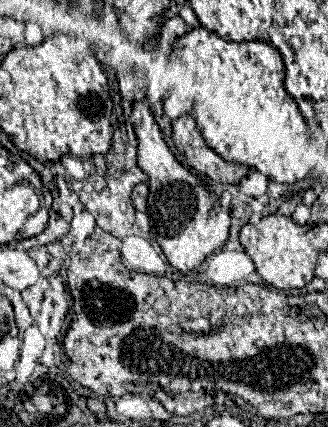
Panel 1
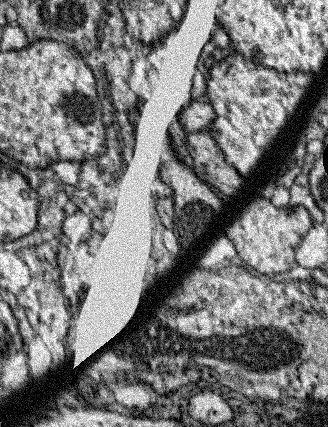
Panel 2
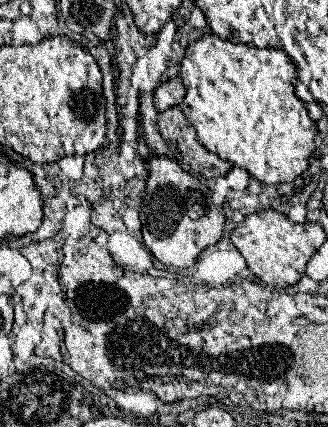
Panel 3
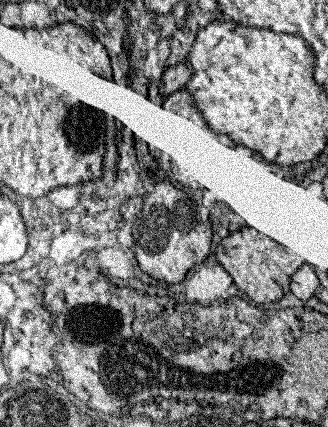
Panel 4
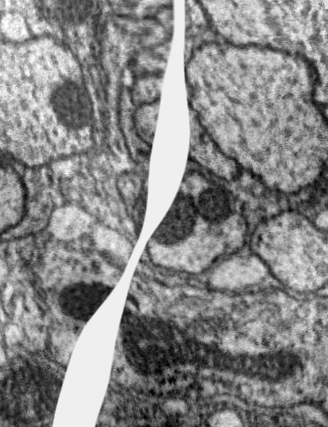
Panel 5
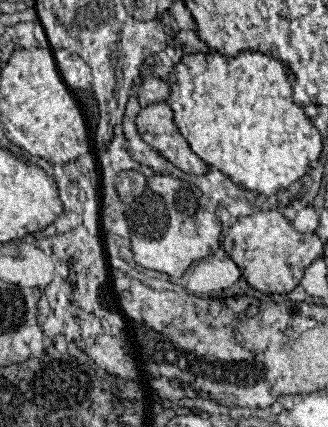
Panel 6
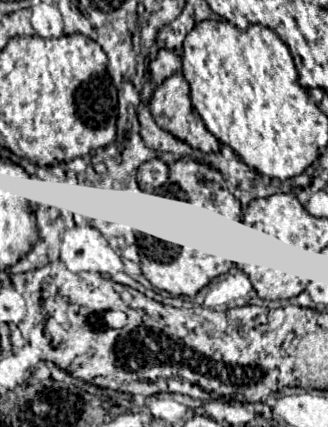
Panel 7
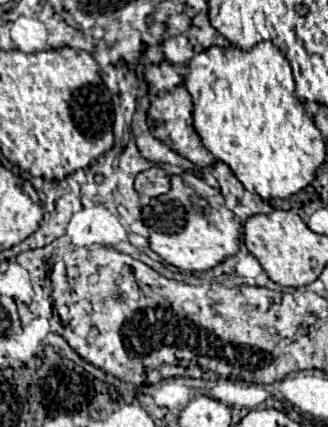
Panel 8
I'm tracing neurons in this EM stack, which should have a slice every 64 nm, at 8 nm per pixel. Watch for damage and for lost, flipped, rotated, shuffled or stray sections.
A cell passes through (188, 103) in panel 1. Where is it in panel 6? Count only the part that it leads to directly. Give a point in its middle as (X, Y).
(154, 89)

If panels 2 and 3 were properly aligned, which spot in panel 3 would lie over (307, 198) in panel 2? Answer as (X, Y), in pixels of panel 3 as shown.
(320, 212)

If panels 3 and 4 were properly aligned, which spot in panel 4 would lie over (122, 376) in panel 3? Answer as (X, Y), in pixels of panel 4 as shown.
(116, 403)

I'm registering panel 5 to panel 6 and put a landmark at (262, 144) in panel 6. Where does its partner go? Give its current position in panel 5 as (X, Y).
(281, 145)

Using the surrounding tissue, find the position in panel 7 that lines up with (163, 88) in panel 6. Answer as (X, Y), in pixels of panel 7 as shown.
(177, 60)

